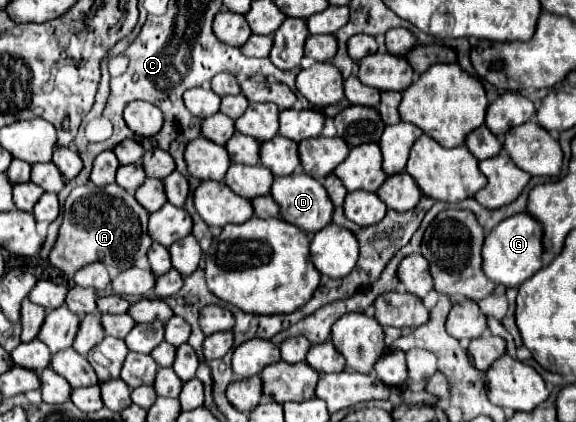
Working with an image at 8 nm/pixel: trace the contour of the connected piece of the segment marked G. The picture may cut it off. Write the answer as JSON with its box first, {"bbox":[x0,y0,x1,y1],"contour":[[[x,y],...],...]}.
{"bbox":[482,212,544,288],"contour":[[[522,212],[518,216],[512,216],[498,224],[484,240],[482,258],[484,258],[484,274],[494,280],[496,284],[504,284],[506,288],[518,286],[530,276],[534,276],[544,264],[542,264],[542,228],[540,222],[534,220],[532,214]]]}

